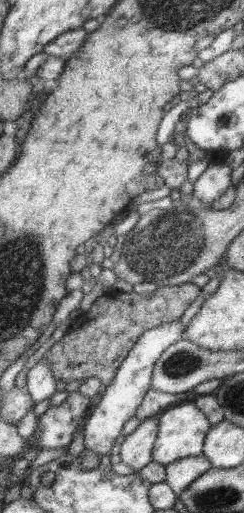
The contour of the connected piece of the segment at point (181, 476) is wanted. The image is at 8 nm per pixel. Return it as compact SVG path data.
M202 455L179 458L165 465L164 481L178 496L191 482L210 467L210 462Z

